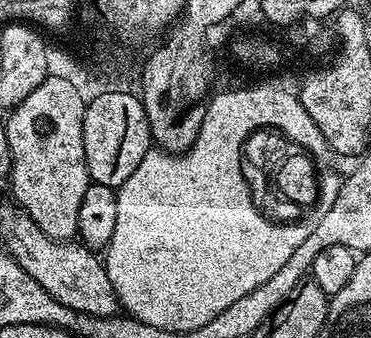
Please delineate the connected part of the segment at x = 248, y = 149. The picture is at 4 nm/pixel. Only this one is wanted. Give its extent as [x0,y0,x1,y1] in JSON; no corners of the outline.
[236,123,314,216]

